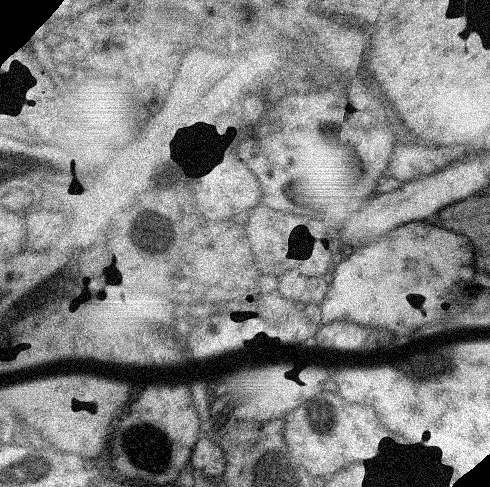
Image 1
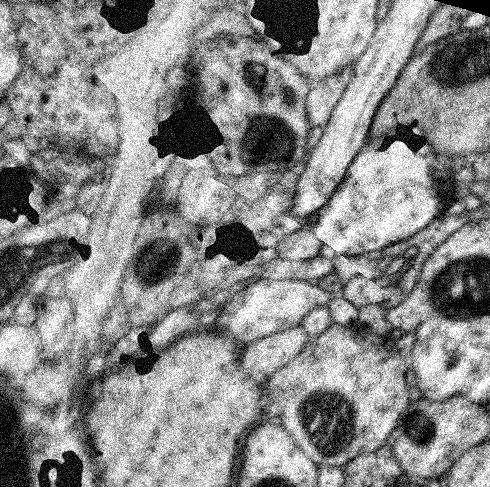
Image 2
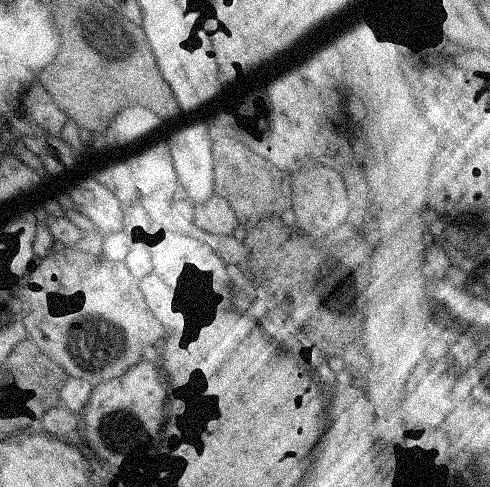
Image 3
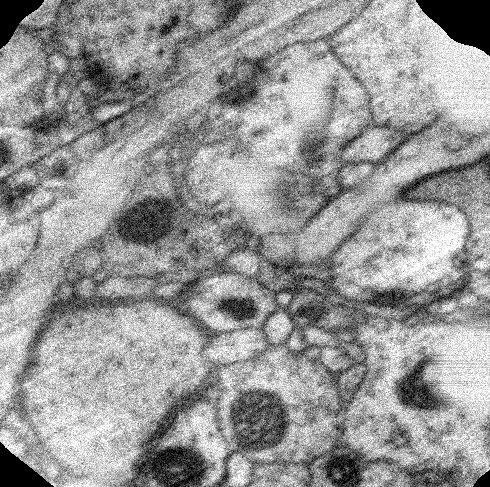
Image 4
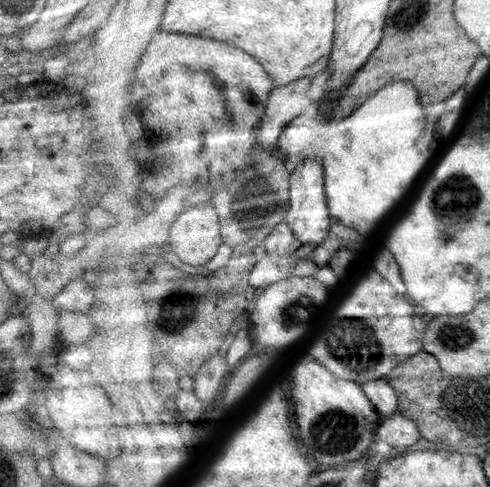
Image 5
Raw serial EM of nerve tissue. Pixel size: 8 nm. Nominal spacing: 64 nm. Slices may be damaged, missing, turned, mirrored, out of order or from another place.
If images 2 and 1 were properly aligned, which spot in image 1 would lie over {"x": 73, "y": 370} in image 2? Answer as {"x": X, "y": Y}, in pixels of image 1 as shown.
{"x": 35, "y": 276}

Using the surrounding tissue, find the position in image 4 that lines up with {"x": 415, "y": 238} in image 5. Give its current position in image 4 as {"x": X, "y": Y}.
{"x": 388, "y": 381}

